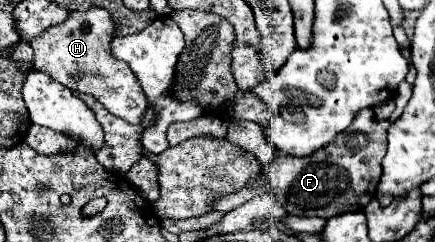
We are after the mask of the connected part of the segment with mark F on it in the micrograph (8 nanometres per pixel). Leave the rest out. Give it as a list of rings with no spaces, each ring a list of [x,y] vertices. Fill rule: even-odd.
[[[371,108],[359,112],[347,132],[341,132],[335,142],[315,152],[309,158],[293,158],[279,154],[271,164],[271,190],[275,192],[287,214],[331,218],[343,212],[363,210],[363,196],[371,200],[375,196],[377,182],[381,178],[381,160],[387,152],[387,128],[391,120],[379,120]]]

